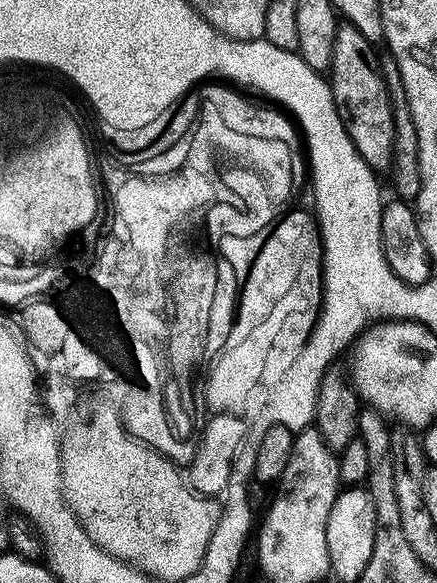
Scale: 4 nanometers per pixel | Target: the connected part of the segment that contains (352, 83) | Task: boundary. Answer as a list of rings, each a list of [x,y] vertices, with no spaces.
[[[347,22],[341,23],[333,41],[328,81],[337,114],[348,132],[349,139],[371,169],[381,172],[384,168],[389,169],[393,163],[394,137],[397,130],[394,127],[390,92],[381,72],[378,54],[374,50],[375,45],[359,29]]]

